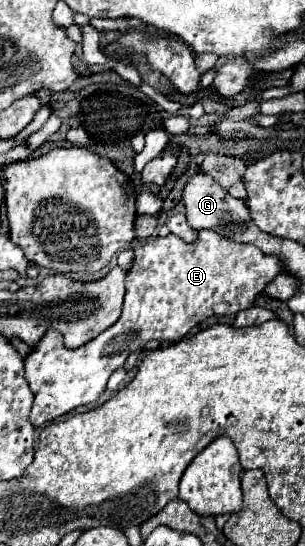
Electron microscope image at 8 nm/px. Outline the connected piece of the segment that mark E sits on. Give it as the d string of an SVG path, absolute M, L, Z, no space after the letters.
M202 229L194 243L186 243L176 235L154 237L134 247L134 263L132 269L126 273L126 299L122 307L120 319L100 333L96 339L88 341L80 349L66 349L62 343L62 335L56 329L50 329L38 347L24 359L26 381L34 393L34 405L30 411L30 421L34 427L54 421L68 411L90 405L98 401L98 397L106 389L106 381L110 375L122 367L130 353L140 349L148 341L162 341L174 343L180 341L192 327L202 323L210 315L236 315L242 309L250 309L254 299L266 289L266 285L282 271L282 263L274 255L264 255L254 245L232 245L232 241L220 237L214 231Z

